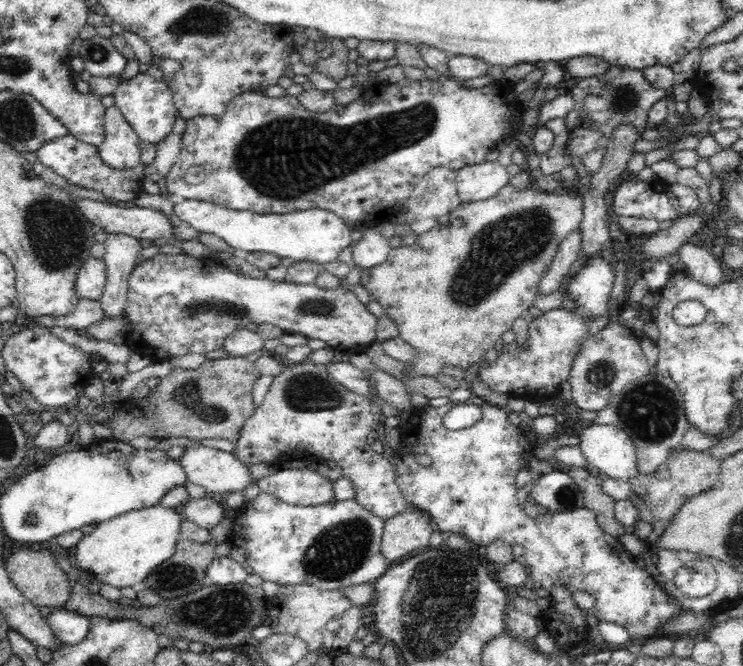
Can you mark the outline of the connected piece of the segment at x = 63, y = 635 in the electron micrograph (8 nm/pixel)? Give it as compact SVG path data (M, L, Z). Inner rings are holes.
M64 608L54 609L47 616L47 624L54 631L55 638L67 645L82 642L90 630L91 621L87 616Z

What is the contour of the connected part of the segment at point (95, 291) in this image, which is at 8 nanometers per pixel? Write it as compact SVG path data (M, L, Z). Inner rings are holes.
M88 257L80 267L76 278L78 297L98 300L104 292L107 281L107 266L104 259Z

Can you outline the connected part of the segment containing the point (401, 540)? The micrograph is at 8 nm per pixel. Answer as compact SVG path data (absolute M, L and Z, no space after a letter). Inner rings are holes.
M403 510L385 520L381 552L389 566L401 563L411 554L430 547L429 538L436 530L430 514Z

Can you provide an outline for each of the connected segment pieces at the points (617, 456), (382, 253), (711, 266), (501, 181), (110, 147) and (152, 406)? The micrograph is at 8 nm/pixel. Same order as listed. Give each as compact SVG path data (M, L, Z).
M594 423L579 435L579 446L590 471L628 481L640 477L636 445L621 428Z
M370 226L362 231L362 237L352 247L354 264L362 268L374 268L386 262L390 252L388 238L384 237L375 226Z
M686 242L678 248L679 260L686 265L686 272L690 273L698 282L714 288L722 280L725 267L707 247Z
M484 161L457 170L457 191L461 203L486 200L508 184L510 175L498 161Z
M116 105L106 108L104 115L105 135L99 146L100 158L115 169L133 169L141 162L142 141Z
M245 357L205 359L196 370L180 369L168 373L158 386L150 389L146 398L130 398L111 410L105 416L105 423L111 428L114 439L126 443L138 436L158 440L182 436L196 441L223 438L234 443L246 420L256 410L254 382L260 376L254 363Z

